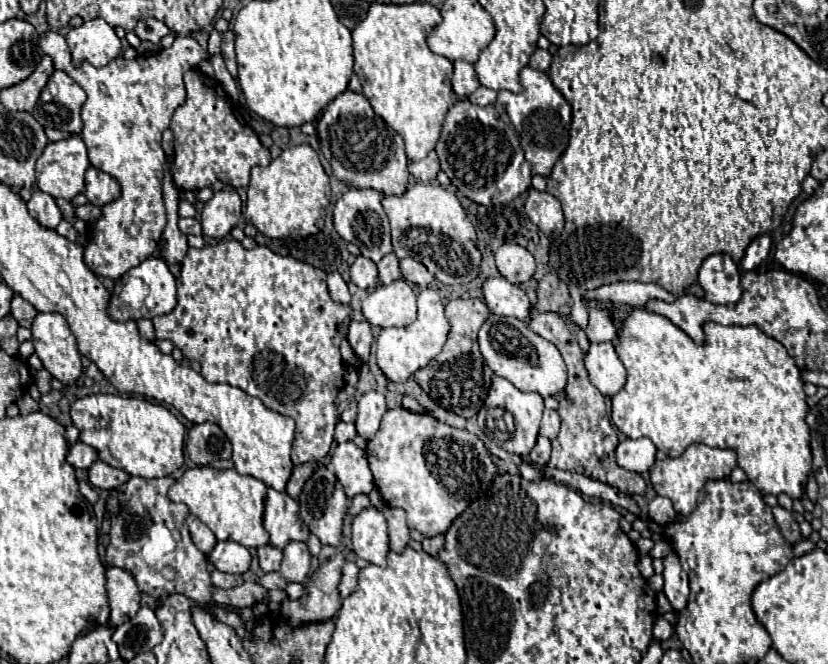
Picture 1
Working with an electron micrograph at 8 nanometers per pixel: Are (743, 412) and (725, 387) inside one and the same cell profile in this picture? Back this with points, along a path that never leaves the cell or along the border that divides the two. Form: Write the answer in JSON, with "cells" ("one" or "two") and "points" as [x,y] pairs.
{"cells":"one","points":[[736,399]]}

